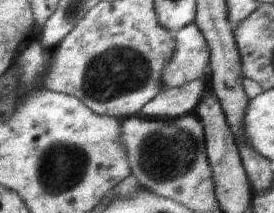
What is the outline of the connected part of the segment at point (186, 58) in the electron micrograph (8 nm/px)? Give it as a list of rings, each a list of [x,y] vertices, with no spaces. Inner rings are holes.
[[[195,22],[181,27],[175,36],[175,54],[162,72],[163,89],[203,79],[210,64],[210,48]]]

